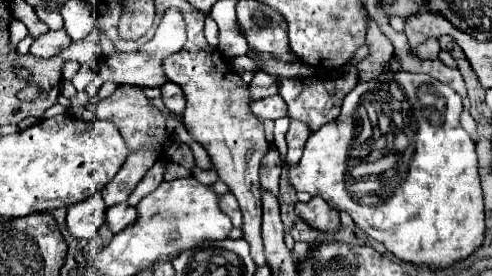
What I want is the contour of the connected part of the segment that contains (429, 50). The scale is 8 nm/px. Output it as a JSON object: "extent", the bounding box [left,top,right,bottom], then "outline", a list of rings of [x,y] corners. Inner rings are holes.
{"extent":[411,38,439,58],"outline":[[[431,38],[425,40],[425,44],[419,44],[419,48],[411,48],[411,54],[419,58],[437,58],[439,56],[439,40]]]}

